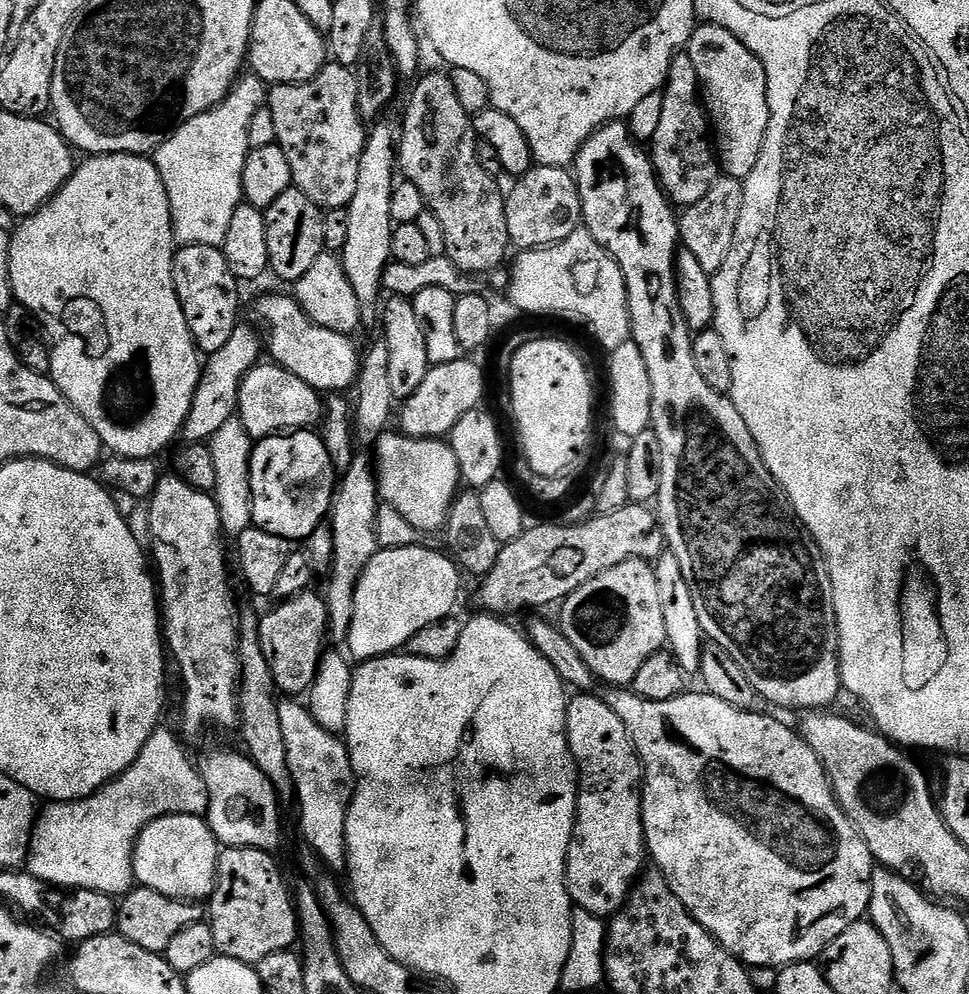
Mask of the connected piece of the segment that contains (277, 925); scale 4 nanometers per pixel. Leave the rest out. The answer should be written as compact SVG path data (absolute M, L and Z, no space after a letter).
M224 848L220 854L220 861L216 867L216 885L212 891L212 895L206 904L206 920L212 926L212 933L214 934L214 946L217 953L231 960L237 960L243 964L256 965L262 962L262 958L266 958L266 954L274 954L275 952L289 951L297 943L298 940L298 925L296 906L294 903L293 893L290 888L284 885L284 876L280 873L280 868L276 865L277 857L271 852L263 852L262 850L254 850L253 848Z

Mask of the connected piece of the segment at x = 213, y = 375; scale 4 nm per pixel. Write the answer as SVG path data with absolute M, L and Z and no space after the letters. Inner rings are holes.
M237 323L230 342L226 342L222 350L211 353L203 365L200 384L196 387L192 409L186 418L182 433L183 439L186 438L188 444L211 441L212 436L218 434L218 430L222 430L222 426L226 426L226 422L230 422L237 415L244 376L262 360L261 333L259 331L256 333L250 325L244 323Z

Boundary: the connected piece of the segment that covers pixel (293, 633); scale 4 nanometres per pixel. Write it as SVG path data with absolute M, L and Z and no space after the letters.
M309 590L292 596L288 600L280 600L277 608L272 608L268 613L261 615L260 619L260 644L268 659L270 674L276 683L277 689L285 697L300 698L311 689L314 678L318 674L320 658L326 651L324 636L329 635L328 631L328 602L323 595L320 596L316 590Z

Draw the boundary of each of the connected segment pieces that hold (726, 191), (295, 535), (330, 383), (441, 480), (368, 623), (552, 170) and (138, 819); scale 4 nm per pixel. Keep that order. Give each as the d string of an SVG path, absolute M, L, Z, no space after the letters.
M721 174L701 200L679 213L680 244L690 250L690 254L694 254L696 261L702 265L702 270L710 274L722 270L722 262L726 262L726 254L730 254L730 246L734 246L734 234L738 230L738 218L742 214L743 197L743 183L733 176Z
M295 429L265 437L253 445L251 504L253 527L300 542L312 536L327 519L338 484L323 437L311 429Z
M291 295L288 296L264 296L261 298L260 301L256 304L256 316L258 319L264 323L263 331L266 333L266 352L268 352L273 361L279 364L281 368L285 368L286 370L290 370L290 374L294 374L298 378L302 378L302 382L306 382L311 386L311 388L315 388L317 392L321 394L340 394L343 393L345 390L343 388L351 389L353 385L356 383L356 378L360 374L360 362L362 359L362 352L356 349L356 344L354 341L351 340L351 335L345 334L343 331L334 329L334 328L323 328L322 326L318 326L315 324L313 320L311 320L307 314L302 310L302 306L293 298Z
M388 430L376 441L374 451L376 487L381 501L398 510L398 514L402 514L402 518L422 534L439 533L447 524L448 511L462 488L458 458L454 458L451 443L440 438L419 440L416 436Z
M424 547L380 548L370 558L356 587L354 618L346 641L353 661L399 653L418 630L453 615L452 607L460 596L461 569L451 555Z
M536 164L526 175L519 177L512 189L507 189L506 230L508 243L520 252L549 248L551 244L570 238L582 224L582 202L576 177L568 168Z
M161 726L150 734L142 754L125 772L81 800L57 800L39 809L26 870L59 888L94 890L113 898L132 891L132 855L140 831L152 820L174 814L204 816L208 795L200 769L180 745L181 737Z

